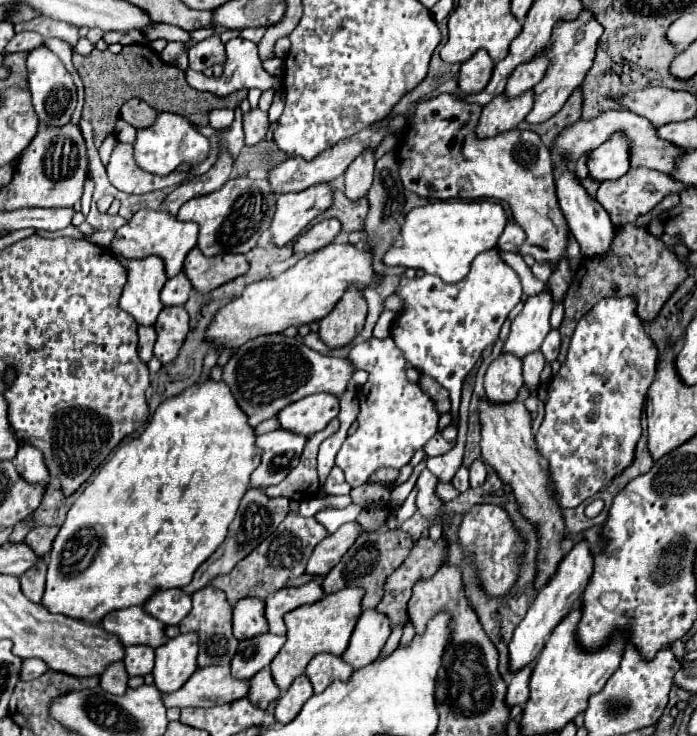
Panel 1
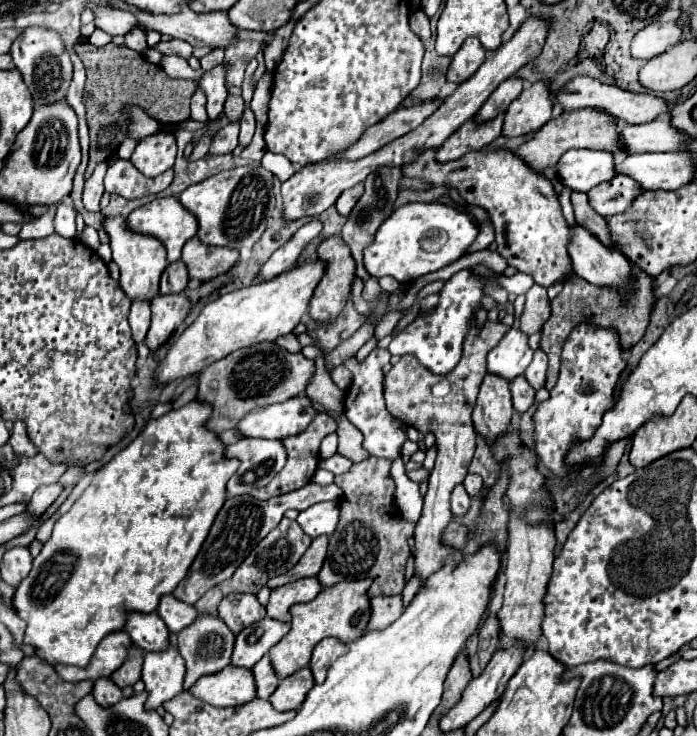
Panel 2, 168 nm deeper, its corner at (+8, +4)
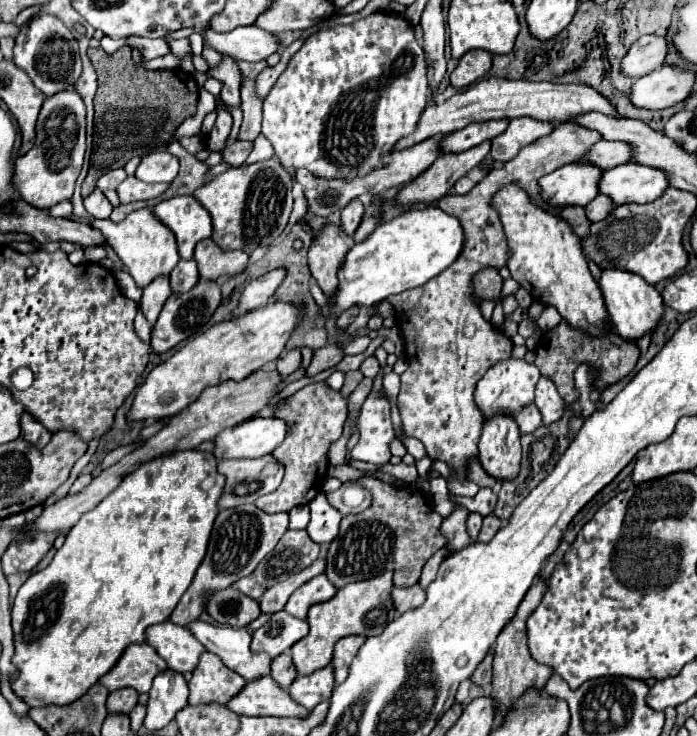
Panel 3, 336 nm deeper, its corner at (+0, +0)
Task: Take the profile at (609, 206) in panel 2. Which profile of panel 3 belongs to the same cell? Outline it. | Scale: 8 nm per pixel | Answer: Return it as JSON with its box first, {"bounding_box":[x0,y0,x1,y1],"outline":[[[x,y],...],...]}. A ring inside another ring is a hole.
{"bounding_box":[585,193,615,221],"outline":[[[599,193],[599,195],[585,207],[587,217],[589,217],[591,221],[603,221],[603,217],[607,217],[607,213],[611,213],[611,209],[615,209],[615,207],[611,205],[611,199],[609,199],[609,197],[603,197],[603,193]]]}

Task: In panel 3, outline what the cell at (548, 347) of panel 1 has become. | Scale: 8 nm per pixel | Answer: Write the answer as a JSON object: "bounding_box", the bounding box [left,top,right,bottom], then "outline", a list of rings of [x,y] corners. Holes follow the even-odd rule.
{"bounding_box":[535,377,565,425],"outline":[[[549,377],[539,379],[537,389],[535,389],[535,405],[539,407],[539,411],[543,415],[543,425],[549,425],[563,415],[565,401],[557,393],[557,389]]]}

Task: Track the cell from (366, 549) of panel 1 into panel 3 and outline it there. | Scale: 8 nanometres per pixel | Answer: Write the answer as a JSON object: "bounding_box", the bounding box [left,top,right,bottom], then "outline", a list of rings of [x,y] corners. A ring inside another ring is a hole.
{"bounding_box":[327,477,447,589],"outline":[[[361,477],[355,483],[365,487],[373,501],[363,513],[343,517],[341,531],[335,541],[331,541],[327,553],[327,579],[339,589],[347,583],[393,571],[395,587],[415,585],[425,561],[447,543],[439,533],[441,515],[435,513],[427,497],[413,487],[391,487],[377,477]]]}

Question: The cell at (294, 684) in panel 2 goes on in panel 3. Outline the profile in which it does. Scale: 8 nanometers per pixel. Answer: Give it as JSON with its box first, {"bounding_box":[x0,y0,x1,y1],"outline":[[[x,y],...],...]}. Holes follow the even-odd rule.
{"bounding_box":[289,665,333,709],"outline":[[[327,665],[311,675],[297,677],[289,687],[289,695],[295,703],[303,705],[305,709],[313,709],[317,703],[327,701],[331,697],[331,689],[333,689],[333,669],[331,665]]]}

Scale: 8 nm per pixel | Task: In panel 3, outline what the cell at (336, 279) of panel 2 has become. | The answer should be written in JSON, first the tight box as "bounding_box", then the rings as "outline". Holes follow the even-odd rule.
{"bounding_box":[309,225,355,299],"outline":[[[327,225],[309,249],[311,275],[317,279],[319,287],[329,299],[335,295],[335,289],[339,285],[339,265],[343,265],[343,257],[351,245],[355,245],[351,235],[343,233],[343,229],[337,225]]]}

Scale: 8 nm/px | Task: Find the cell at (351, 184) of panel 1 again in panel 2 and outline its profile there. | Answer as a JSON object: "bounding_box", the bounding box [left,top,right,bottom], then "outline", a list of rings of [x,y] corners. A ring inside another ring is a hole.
{"bounding_box":[335,185,363,217],"outline":[[[355,185],[355,187],[347,189],[347,191],[343,191],[343,193],[339,195],[339,201],[335,203],[335,207],[337,207],[339,215],[347,217],[347,215],[351,213],[351,209],[355,207],[355,203],[359,201],[359,197],[361,197],[361,195],[363,195],[363,185]]]}

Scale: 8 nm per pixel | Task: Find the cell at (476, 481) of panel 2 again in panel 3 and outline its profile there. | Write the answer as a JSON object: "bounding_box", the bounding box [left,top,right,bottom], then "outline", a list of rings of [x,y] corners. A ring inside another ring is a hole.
{"bounding_box":[463,487,497,515],"outline":[[[483,487],[483,489],[479,489],[479,493],[475,495],[475,497],[463,497],[463,505],[469,509],[469,511],[475,511],[475,513],[479,513],[479,515],[489,515],[491,511],[493,511],[493,507],[495,507],[495,501],[497,501],[497,495],[491,491],[491,489],[487,489],[487,487]]]}

